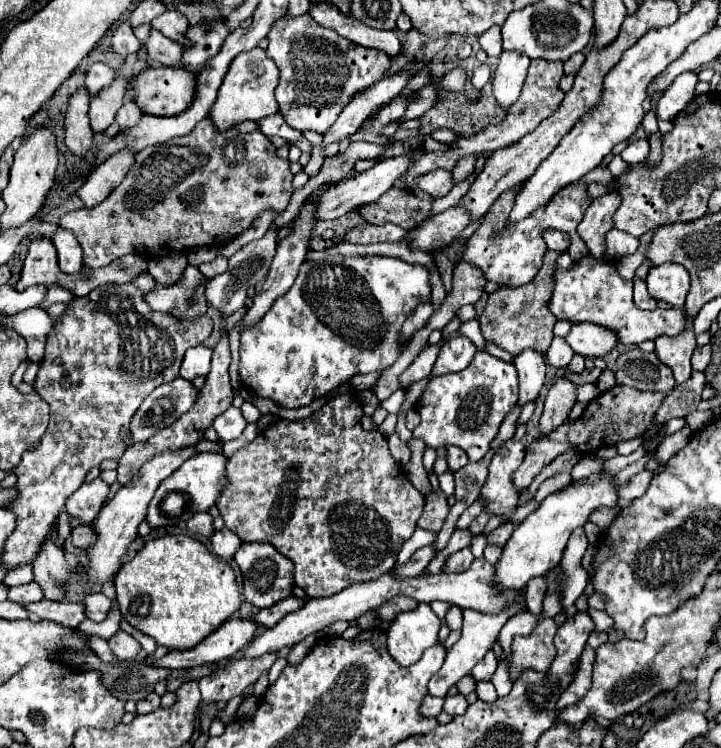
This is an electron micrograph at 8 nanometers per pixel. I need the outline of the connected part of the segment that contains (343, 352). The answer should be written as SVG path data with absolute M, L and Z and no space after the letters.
M337 256L333 262L307 260L301 264L291 290L277 298L269 314L265 314L253 330L245 330L245 334L241 334L241 382L257 396L269 398L283 408L307 406L355 374L381 372L389 368L401 354L401 324L407 314L413 312L421 300L429 300L429 296L429 272L423 266L411 266L399 258Z

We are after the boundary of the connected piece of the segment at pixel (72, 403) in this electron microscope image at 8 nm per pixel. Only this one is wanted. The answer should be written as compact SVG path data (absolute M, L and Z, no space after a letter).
M141 274L137 276L135 280L127 282L127 284L105 284L105 286L99 286L95 290L91 290L87 296L83 298L75 298L63 312L63 316L57 320L57 326L49 332L47 336L47 344L45 344L45 358L41 362L41 368L39 368L39 374L37 374L37 380L35 380L35 392L41 394L41 398L45 398L45 402L51 406L51 420L49 420L49 426L47 426L47 432L41 440L41 444L37 446L37 450L29 450L23 454L21 462L17 464L17 468L13 468L13 474L17 476L17 498L13 502L9 502L7 510L11 510L15 516L17 516L17 528L15 532L7 538L5 542L5 554L1 556L1 566L7 568L7 570L13 570L17 566L23 566L23 564L33 564L35 556L39 554L41 546L51 540L57 548L63 548L65 546L65 540L59 538L59 534L53 534L53 526L55 526L55 520L59 518L61 510L65 508L65 500L85 482L85 476L87 472L93 468L93 466L99 466L103 460L107 458L119 458L123 456L123 452L127 450L127 446L123 444L121 440L121 434L125 432L125 426L129 426L129 418L133 416L133 412L137 410L137 406L141 406L141 402L147 398L147 394L151 394L157 386L165 384L165 382L173 382L173 378L179 378L179 366L181 366L181 360L183 360L183 354L187 348L193 348L193 346L199 346L203 340L209 338L211 334L211 318L209 316L195 316L191 320L187 318L175 318L173 314L169 312L155 312L151 310L151 306L145 302L145 294L151 292L155 286L153 278L149 274Z

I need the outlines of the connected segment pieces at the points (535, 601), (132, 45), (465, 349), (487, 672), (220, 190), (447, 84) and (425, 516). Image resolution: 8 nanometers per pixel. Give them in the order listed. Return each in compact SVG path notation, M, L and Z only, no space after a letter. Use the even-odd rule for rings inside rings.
M533 578L533 582L529 582L529 586L525 588L525 596L527 596L527 610L531 614L541 614L543 606L543 596L545 596L545 580L543 578Z
M123 22L123 24L113 32L111 42L113 42L113 52L121 54L123 58L127 58L129 54L137 52L139 46L141 46L139 40L135 38L135 34L133 34L133 26L131 26L129 22Z
M453 336L441 344L441 352L437 356L437 362L431 370L431 378L443 376L449 372L461 372L469 366L473 360L477 348L475 344L465 336Z
M489 650L485 654L485 658L481 662L477 662L477 666L473 668L471 674L475 676L475 680L491 680L495 668L497 668L497 658L495 658L495 652Z
M209 118L201 120L189 134L157 146L147 146L137 152L133 166L123 182L93 210L75 210L61 216L59 226L65 226L77 236L83 248L83 266L101 268L103 262L113 262L129 252L159 258L169 252L183 252L197 246L221 246L225 240L247 230L263 210L281 214L293 194L293 174L289 160L277 156L277 148L259 130L241 134L235 128L217 134ZM231 154L231 162L223 156Z
M451 70L445 78L441 78L441 88L445 92L451 92L451 90L463 90L465 86L465 70Z
M431 490L431 494L425 496L425 508L423 508L423 514L421 514L417 526L439 532L447 514L449 514L447 496L441 490Z

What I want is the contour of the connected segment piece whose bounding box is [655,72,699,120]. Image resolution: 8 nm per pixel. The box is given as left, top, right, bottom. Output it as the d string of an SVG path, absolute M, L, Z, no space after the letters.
M685 72L679 74L679 78L663 92L655 106L655 116L659 120L673 120L695 96L695 84L697 84L697 74Z

